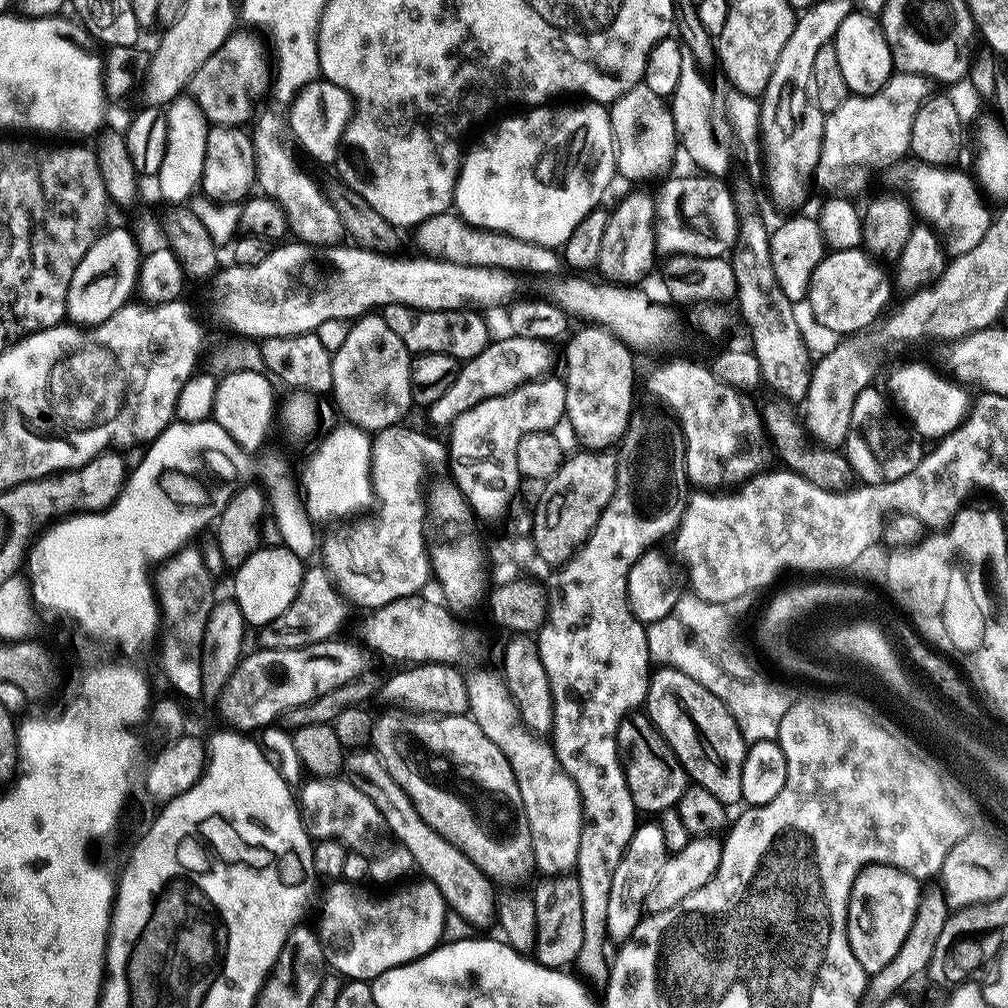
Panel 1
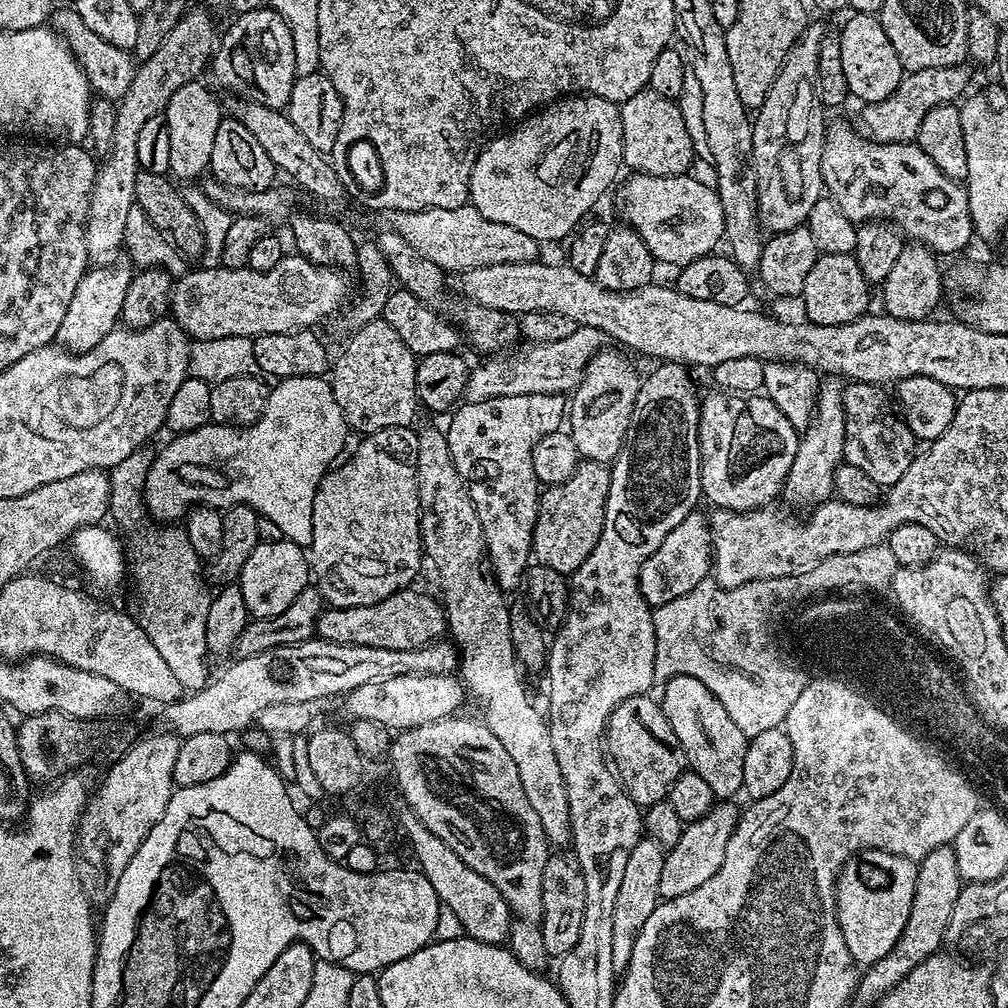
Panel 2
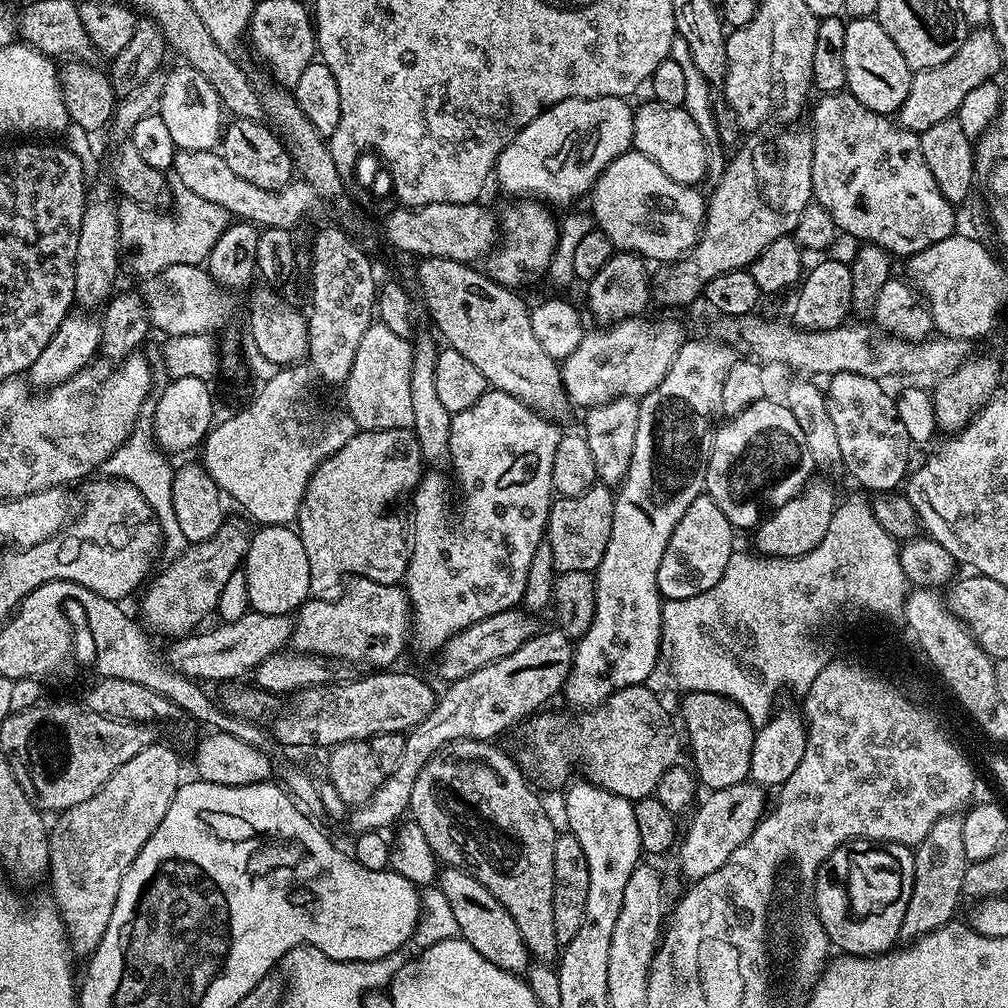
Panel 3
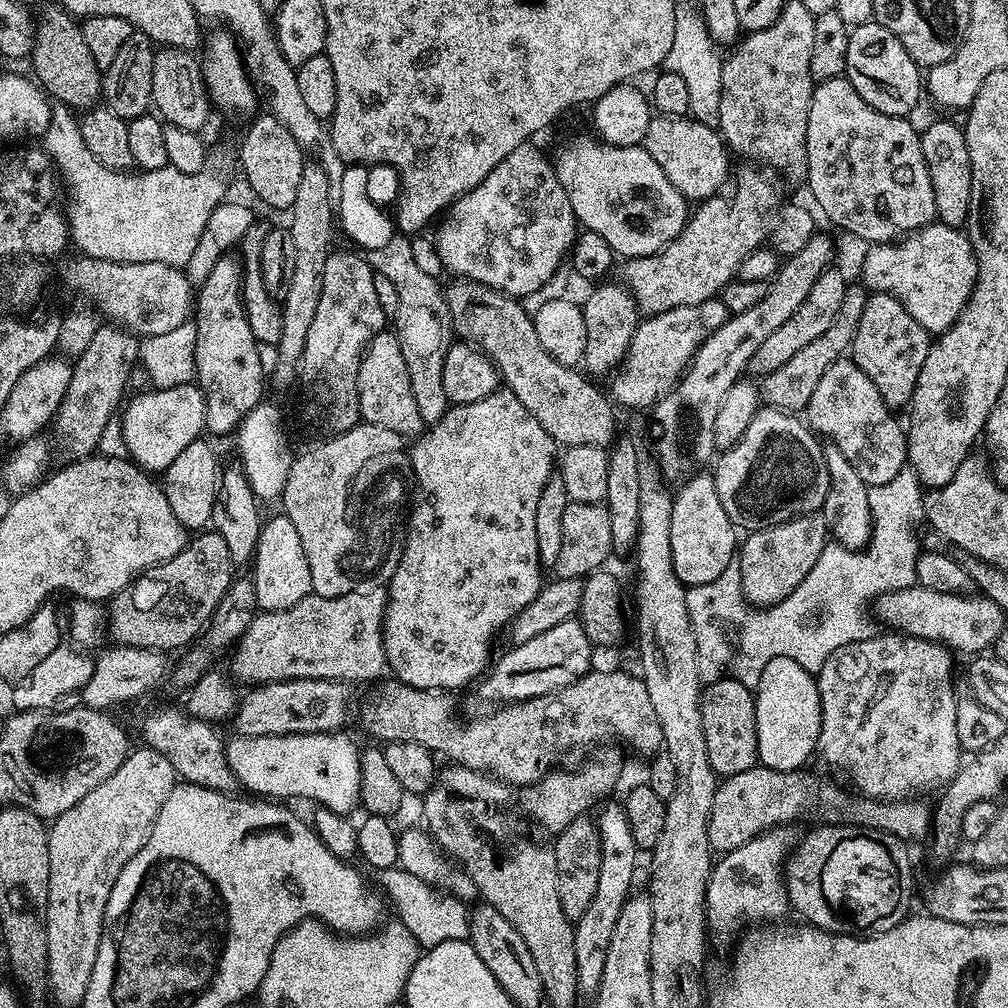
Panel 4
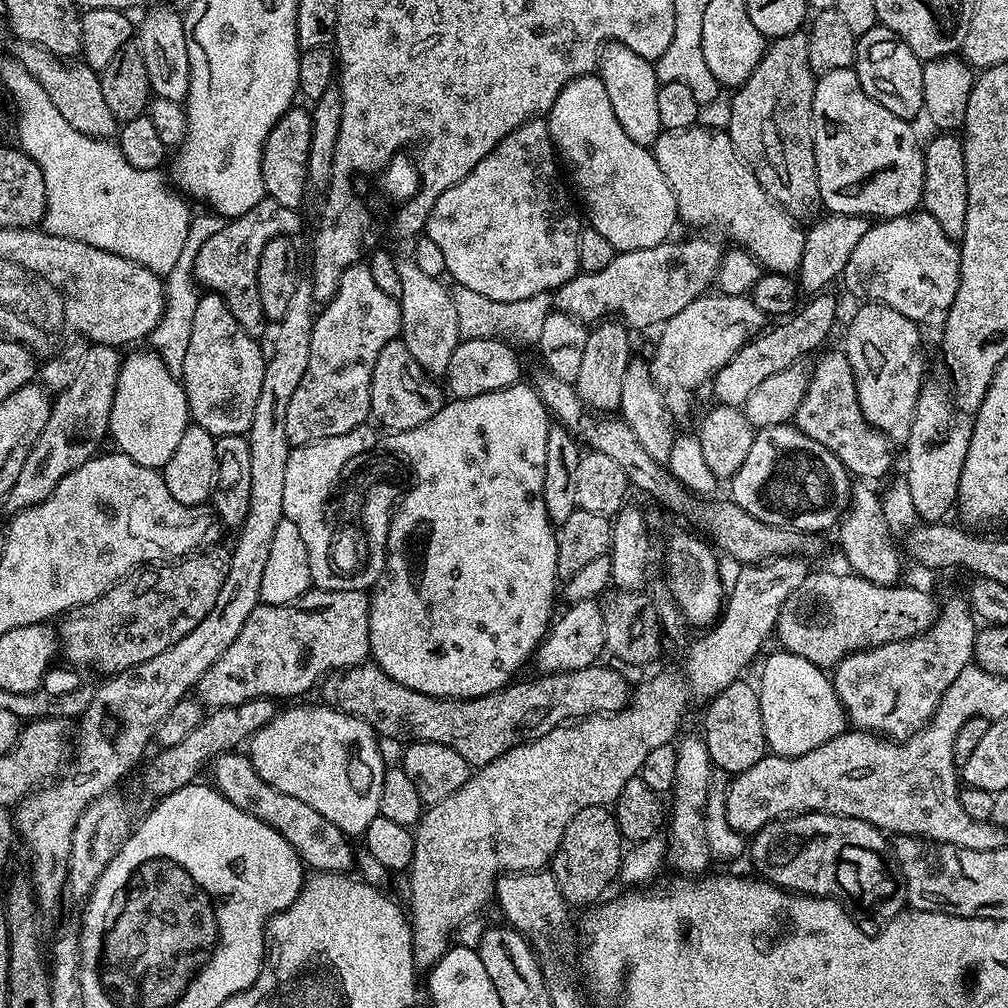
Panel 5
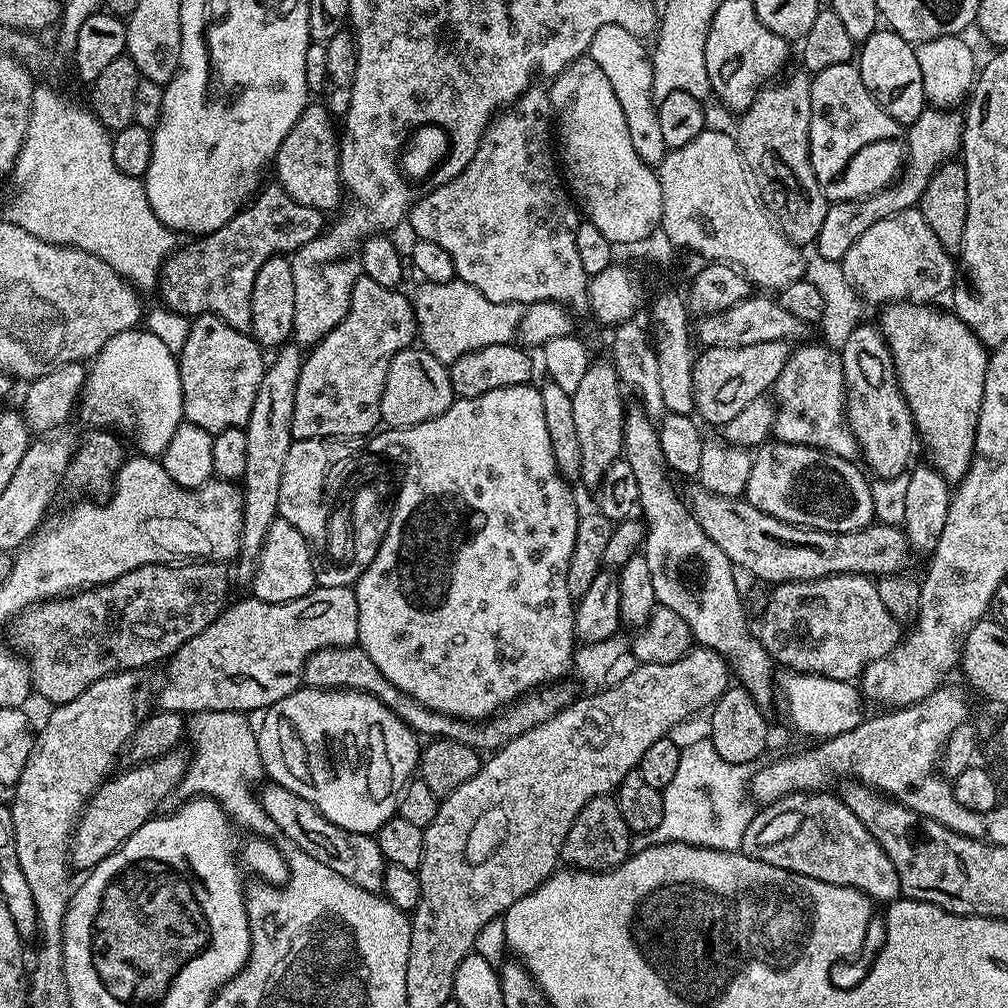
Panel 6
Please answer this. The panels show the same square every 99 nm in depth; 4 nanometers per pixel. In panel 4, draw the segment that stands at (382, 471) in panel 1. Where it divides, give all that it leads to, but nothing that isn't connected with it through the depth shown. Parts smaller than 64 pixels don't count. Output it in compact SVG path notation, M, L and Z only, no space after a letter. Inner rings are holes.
M361 422L342 434L321 440L324 440L321 444L293 459L282 495L282 512L294 522L294 530L298 530L306 562L310 562L312 592L337 600L342 594L350 594L371 583L387 585L398 566L400 560L374 564L366 560L366 550L358 538L352 538L348 524L344 524L344 488L349 487L348 476L352 476L364 460L399 453L402 438L394 434L394 430L386 430L386 426Z

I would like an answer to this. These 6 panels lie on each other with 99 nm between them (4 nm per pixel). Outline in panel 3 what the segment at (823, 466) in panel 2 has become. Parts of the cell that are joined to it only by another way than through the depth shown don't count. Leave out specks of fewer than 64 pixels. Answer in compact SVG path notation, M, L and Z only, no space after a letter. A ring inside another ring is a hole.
M813 478L793 500L786 502L767 518L760 521L755 529L757 553L769 558L791 558L804 556L818 542L827 540L830 530L830 518L836 513L838 497L832 493L832 484L828 480Z

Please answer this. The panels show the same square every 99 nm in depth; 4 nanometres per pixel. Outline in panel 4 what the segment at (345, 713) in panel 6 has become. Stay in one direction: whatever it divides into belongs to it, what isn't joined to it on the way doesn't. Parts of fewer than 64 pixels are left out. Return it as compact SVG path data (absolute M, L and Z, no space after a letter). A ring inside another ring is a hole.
M347 731L319 732L318 734L286 734L246 738L236 736L226 744L228 765L234 770L237 785L249 788L249 793L260 798L297 796L300 800L313 800L313 805L328 808L339 814L352 814L360 804L360 754L361 749L347 736Z

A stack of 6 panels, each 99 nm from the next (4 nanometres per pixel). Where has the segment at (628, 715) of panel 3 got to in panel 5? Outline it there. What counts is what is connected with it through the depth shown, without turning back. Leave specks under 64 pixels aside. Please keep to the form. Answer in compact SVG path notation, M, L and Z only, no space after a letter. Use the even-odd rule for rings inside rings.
M375 662L356 664L353 668L341 668L338 672L330 672L319 685L319 699L329 708L337 708L340 712L349 712L351 716L361 716L381 737L389 736L392 740L415 742L429 740L442 746L450 746L450 750L458 750L462 758L473 766L483 766L494 762L502 754L506 754L514 746L525 744L531 740L542 738L542 734L550 734L550 730L561 727L577 718L616 712L627 708L630 703L630 684L624 681L620 672L612 668L600 668L594 663L588 668L573 672L553 672L540 674L537 680L524 680L521 684L509 683L485 696L473 700L447 700L441 696L422 694L418 690L410 690L410 686L402 686L390 678Z

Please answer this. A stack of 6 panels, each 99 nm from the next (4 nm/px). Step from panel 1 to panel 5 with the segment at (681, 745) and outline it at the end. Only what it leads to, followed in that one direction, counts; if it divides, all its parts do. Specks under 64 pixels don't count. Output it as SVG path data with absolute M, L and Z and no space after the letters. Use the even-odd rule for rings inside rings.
M747 679L735 680L726 690L719 692L707 701L704 712L704 729L702 735L713 765L727 774L735 774L742 770L750 770L754 762L766 755L763 734L762 710L759 709L757 689L747 684Z

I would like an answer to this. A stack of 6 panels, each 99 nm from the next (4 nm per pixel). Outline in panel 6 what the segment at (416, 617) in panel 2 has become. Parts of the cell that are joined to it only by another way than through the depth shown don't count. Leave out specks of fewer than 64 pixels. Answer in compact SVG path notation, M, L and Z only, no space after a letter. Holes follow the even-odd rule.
M315 587L302 598L290 602L262 602L255 598L229 603L224 611L194 638L190 638L170 657L172 673L160 692L159 707L166 712L195 714L197 712L259 713L274 702L286 698L301 687L306 658L314 650L342 646L358 641L358 602L351 587Z

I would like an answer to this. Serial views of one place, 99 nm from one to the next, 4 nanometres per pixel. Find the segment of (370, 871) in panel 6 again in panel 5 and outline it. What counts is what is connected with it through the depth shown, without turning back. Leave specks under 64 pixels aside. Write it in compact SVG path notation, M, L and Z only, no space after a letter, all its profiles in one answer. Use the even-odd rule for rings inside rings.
M240 750L224 752L211 761L211 783L216 791L221 792L230 802L234 802L234 806L246 810L246 814L254 814L254 818L278 830L278 834L282 834L282 838L286 838L286 842L290 842L290 846L294 846L300 853L301 860L309 869L347 873L348 867L351 869L354 864L353 841L345 836L342 829L334 826L334 822L322 818L322 814L314 810L314 806L302 802L299 798L293 798L290 794L282 794L282 790L270 786L270 782L263 780L258 770L254 770L251 759L242 753Z

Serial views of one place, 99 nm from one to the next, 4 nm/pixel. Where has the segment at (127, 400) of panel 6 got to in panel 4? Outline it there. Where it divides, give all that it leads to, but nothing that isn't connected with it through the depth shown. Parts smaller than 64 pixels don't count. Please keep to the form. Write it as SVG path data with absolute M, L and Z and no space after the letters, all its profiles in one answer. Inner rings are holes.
M192 382L149 391L127 401L129 404L123 409L122 438L133 463L142 470L163 472L190 442L199 439L205 431L205 396Z

